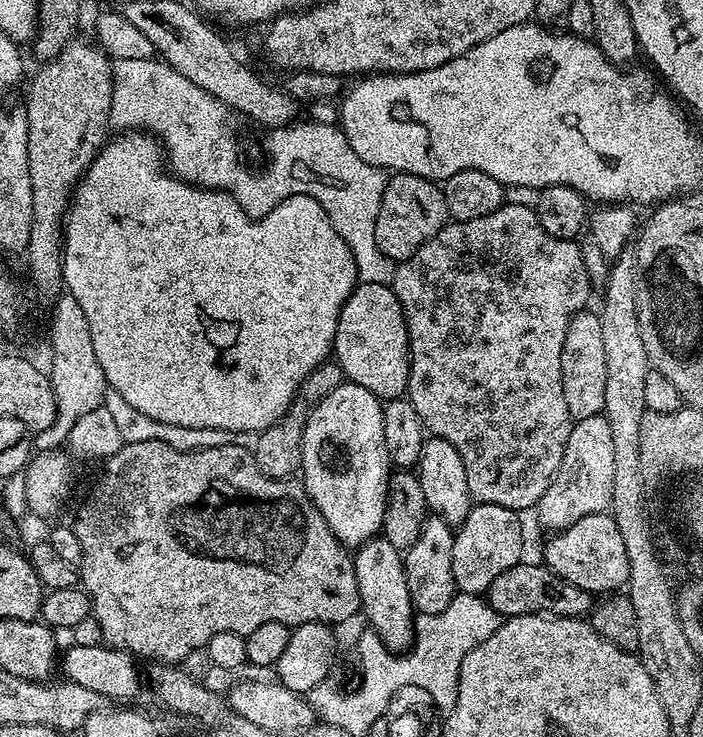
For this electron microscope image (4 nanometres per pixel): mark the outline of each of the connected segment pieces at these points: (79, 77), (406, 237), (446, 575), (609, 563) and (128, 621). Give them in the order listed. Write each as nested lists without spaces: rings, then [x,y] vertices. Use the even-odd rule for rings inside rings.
[[[80,38],[73,39],[58,54],[58,58],[41,63],[40,69],[32,76],[32,85],[28,88],[28,101],[22,104],[26,118],[28,119],[28,137],[26,138],[26,158],[30,166],[30,190],[32,191],[32,225],[30,226],[30,240],[26,249],[28,256],[28,272],[32,275],[32,284],[40,292],[52,292],[56,294],[61,291],[64,278],[64,265],[62,263],[62,225],[70,203],[70,197],[77,184],[80,183],[85,170],[92,164],[92,159],[100,153],[106,143],[106,137],[110,132],[108,114],[110,112],[110,98],[112,97],[112,64],[109,57],[95,43],[83,44]]]
[[[397,172],[388,176],[382,206],[378,206],[378,222],[374,222],[374,239],[386,258],[399,262],[410,258],[427,240],[434,238],[449,220],[444,190],[437,181],[418,174]]]
[[[429,515],[422,526],[422,534],[418,534],[418,542],[410,546],[407,552],[403,553],[406,587],[412,599],[412,606],[421,616],[433,616],[442,614],[446,606],[450,606],[452,599],[458,591],[454,582],[454,538],[456,537],[453,525],[445,522],[441,516]]]
[[[599,512],[590,514],[578,522],[574,522],[568,528],[561,528],[544,544],[543,563],[548,568],[558,574],[558,578],[566,578],[566,582],[574,582],[574,586],[582,586],[582,590],[593,594],[612,594],[617,590],[623,589],[628,582],[630,574],[630,558],[626,556],[626,542],[622,542],[622,533],[614,522],[611,514]]]
[[[134,442],[124,444],[118,454],[103,461],[104,473],[100,484],[92,488],[92,493],[84,500],[84,505],[76,512],[76,537],[82,542],[82,562],[78,565],[78,580],[91,604],[91,615],[100,627],[100,639],[107,647],[122,648],[137,658],[156,661],[165,666],[176,666],[191,654],[195,648],[207,649],[208,640],[214,634],[233,632],[239,636],[249,636],[258,626],[266,622],[278,622],[289,626],[304,623],[322,623],[337,626],[343,620],[361,611],[358,581],[349,549],[330,531],[328,523],[314,502],[306,494],[299,479],[275,480],[264,476],[256,468],[256,459],[249,449],[242,446],[214,446],[193,452],[180,452],[166,442]]]

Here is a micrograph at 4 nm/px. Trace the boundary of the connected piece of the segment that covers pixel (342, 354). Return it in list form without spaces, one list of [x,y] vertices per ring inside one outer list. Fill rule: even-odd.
[[[357,283],[353,288],[338,318],[334,360],[351,383],[366,386],[381,402],[399,400],[407,393],[408,331],[391,286]]]

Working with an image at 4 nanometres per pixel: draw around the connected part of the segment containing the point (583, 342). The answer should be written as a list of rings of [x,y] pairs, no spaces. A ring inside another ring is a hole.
[[[592,310],[579,312],[566,330],[566,342],[562,345],[562,394],[566,394],[566,410],[570,410],[573,421],[601,415],[606,402],[606,349],[602,342],[602,322]]]

